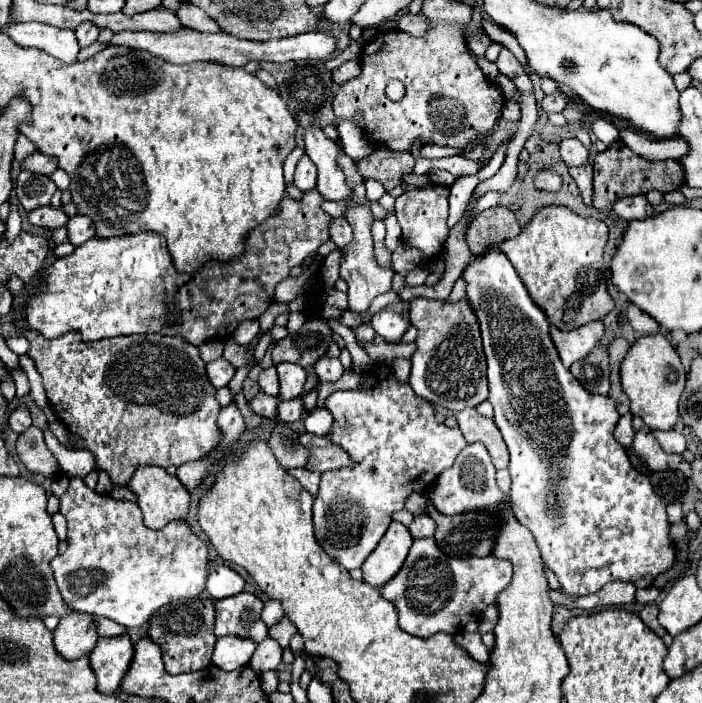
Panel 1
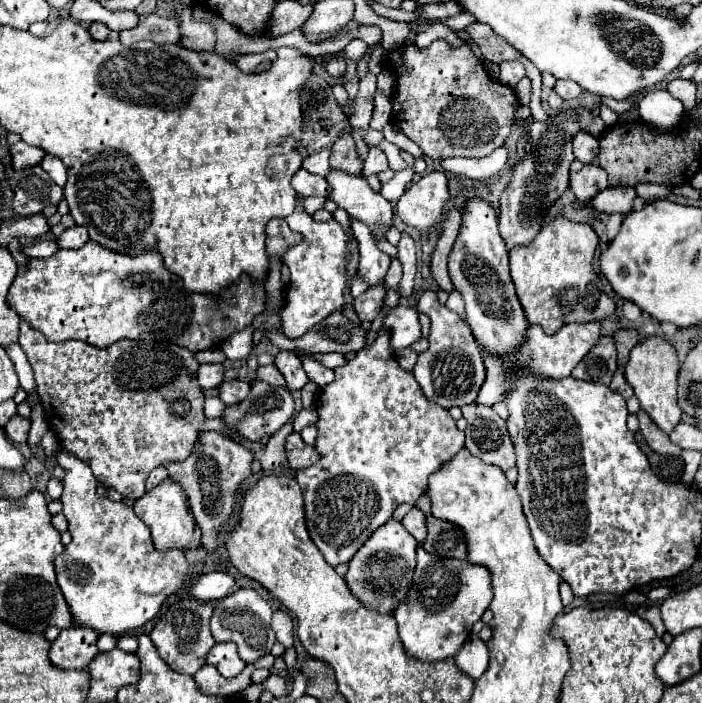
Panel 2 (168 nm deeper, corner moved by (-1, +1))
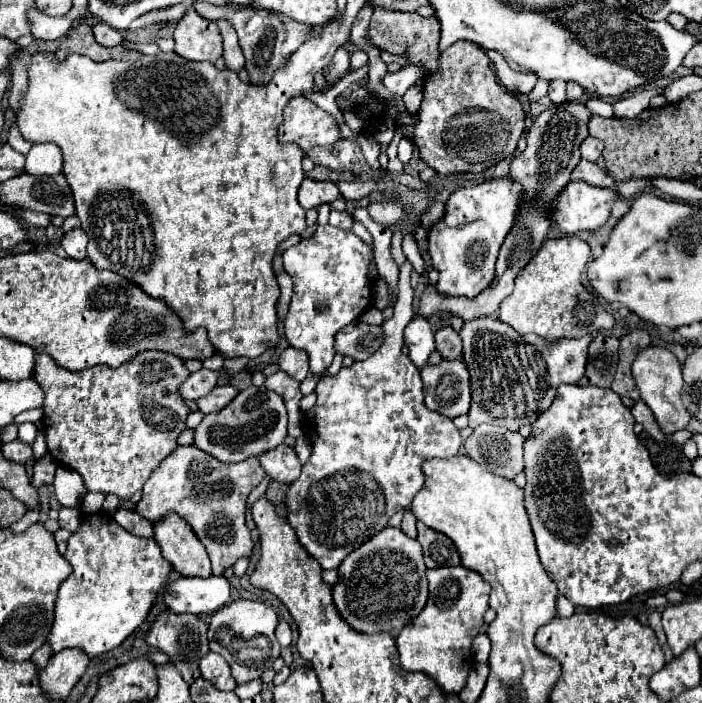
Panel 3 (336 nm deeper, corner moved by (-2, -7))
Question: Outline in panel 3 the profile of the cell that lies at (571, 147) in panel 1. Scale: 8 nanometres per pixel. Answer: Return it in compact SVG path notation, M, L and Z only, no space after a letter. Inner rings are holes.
M589 136L587 140L583 140L583 144L581 144L581 156L583 156L585 160L595 162L595 160L601 156L601 152L603 152L601 140L597 140L597 138L593 138L593 136Z

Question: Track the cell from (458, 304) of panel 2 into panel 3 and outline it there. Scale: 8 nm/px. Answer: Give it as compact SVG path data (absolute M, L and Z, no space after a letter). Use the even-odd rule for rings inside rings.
M493 316L465 322L459 336L463 340L463 360L471 376L469 426L499 424L511 432L519 432L521 426L533 424L541 412L547 412L561 384L577 384L581 380L587 364L587 346L591 344L591 336L559 342L543 340L537 334L521 336Z

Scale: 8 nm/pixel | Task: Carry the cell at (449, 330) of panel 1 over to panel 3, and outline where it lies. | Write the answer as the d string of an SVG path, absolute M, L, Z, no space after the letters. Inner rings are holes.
M463 358L443 360L437 366L421 368L425 404L429 410L439 412L441 416L455 418L467 414L471 402L469 372L463 364Z

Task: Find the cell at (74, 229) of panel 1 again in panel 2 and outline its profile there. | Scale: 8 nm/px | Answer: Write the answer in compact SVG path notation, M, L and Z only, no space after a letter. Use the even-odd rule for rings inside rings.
M72 226L58 238L60 248L80 248L84 242L88 242L88 232L84 226Z

